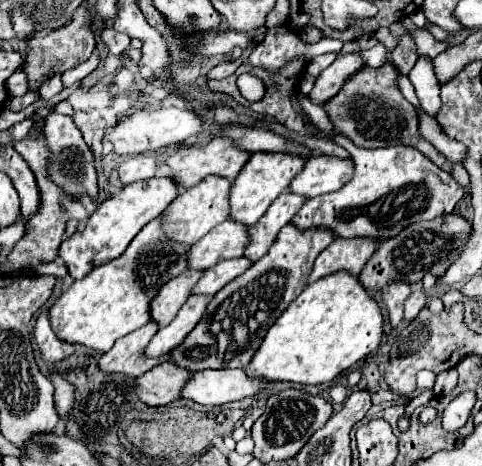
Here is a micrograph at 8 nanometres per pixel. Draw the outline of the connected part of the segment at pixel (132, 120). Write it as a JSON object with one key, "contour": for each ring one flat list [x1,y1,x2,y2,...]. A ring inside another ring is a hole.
{"contour":[[162,107,156,111,142,109,120,119,110,131,104,133,104,139,112,145,112,151,118,155,140,155,140,153,154,153,170,145,178,145,190,135,200,133,202,127,204,119,188,109,176,109,176,107]]}

